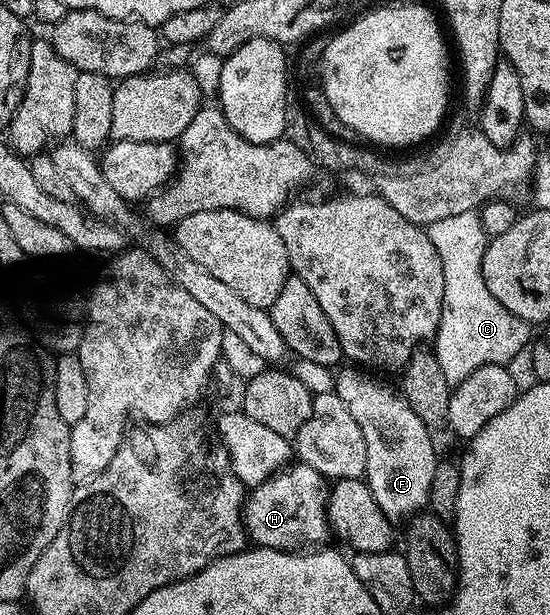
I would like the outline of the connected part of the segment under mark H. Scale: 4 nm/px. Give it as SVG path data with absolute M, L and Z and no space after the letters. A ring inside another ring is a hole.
M293 463L278 469L266 481L248 490L243 506L243 520L248 540L266 549L301 551L306 547L321 547L330 540L329 516L325 505L330 486L315 468Z

